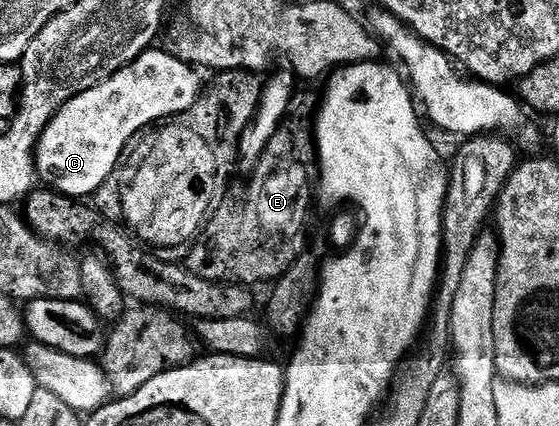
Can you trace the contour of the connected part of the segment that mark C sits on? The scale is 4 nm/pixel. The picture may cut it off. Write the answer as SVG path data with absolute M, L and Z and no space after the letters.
M150 48L139 55L129 66L115 72L110 78L104 78L98 86L75 96L53 117L37 141L35 157L40 181L46 187L69 198L85 200L96 195L104 181L114 177L117 161L126 144L145 126L159 122L162 118L170 118L172 114L183 112L195 104L195 100L203 89L202 75L186 62L165 53L160 48Z

